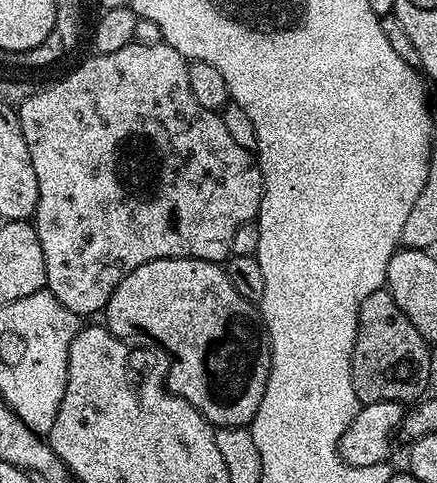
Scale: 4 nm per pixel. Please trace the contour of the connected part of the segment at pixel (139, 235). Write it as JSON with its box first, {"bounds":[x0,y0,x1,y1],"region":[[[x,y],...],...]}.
{"bounds":[17,42,263,318],"region":[[[132,42],[121,46],[121,50],[91,54],[80,68],[75,68],[64,80],[51,84],[48,88],[40,87],[32,96],[20,103],[17,108],[19,125],[25,142],[29,146],[29,158],[33,162],[33,174],[37,174],[39,201],[35,207],[33,223],[37,238],[41,242],[41,254],[45,254],[46,291],[54,294],[61,306],[69,306],[73,314],[81,318],[91,318],[94,312],[102,313],[107,307],[113,290],[137,266],[154,260],[209,260],[226,261],[231,255],[233,233],[237,226],[250,224],[259,215],[263,197],[263,175],[256,157],[245,146],[241,146],[225,130],[225,122],[219,112],[209,110],[193,98],[189,90],[189,63],[173,46],[162,42],[139,44]]]}

